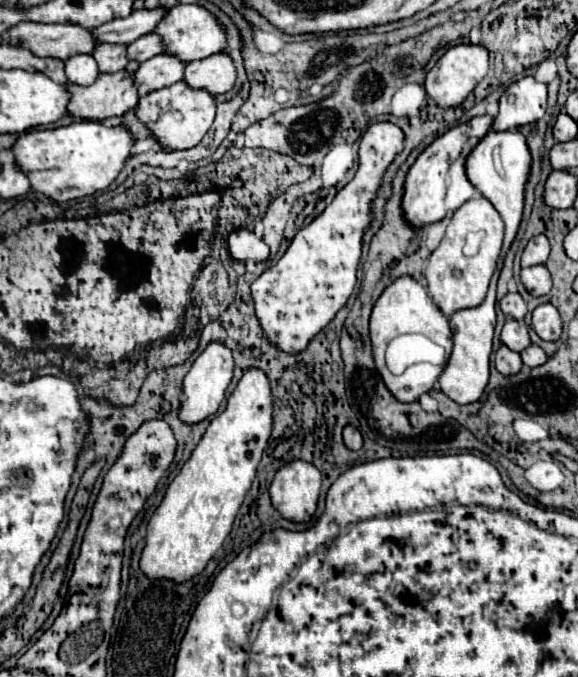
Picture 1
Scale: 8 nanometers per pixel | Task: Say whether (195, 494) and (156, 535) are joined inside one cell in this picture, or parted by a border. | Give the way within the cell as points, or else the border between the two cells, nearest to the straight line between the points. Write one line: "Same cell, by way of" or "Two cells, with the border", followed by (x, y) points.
Same cell, by way of (196, 487)

